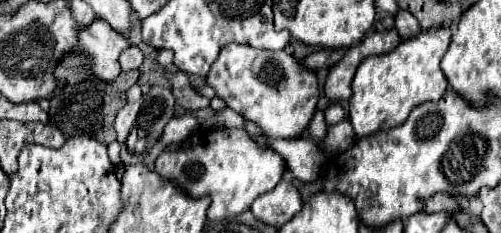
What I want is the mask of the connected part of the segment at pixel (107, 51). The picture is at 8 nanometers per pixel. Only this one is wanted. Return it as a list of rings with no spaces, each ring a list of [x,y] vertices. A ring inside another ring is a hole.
[[[94,20],[90,28],[80,28],[78,38],[80,38],[80,42],[78,42],[76,50],[66,54],[64,60],[58,64],[58,70],[54,70],[56,78],[66,84],[76,84],[76,82],[90,78],[90,72],[92,72],[92,74],[98,74],[100,80],[114,80],[120,74],[118,56],[130,46],[128,38],[124,34],[118,34],[104,20]]]

